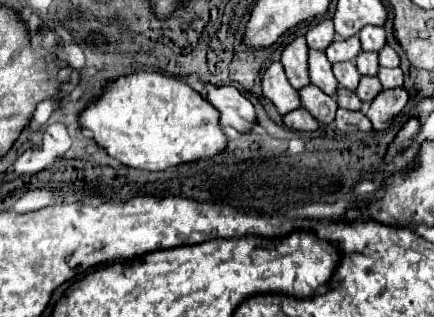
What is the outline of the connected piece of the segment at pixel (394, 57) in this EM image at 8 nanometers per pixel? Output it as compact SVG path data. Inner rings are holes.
M385 45L379 51L379 63L381 63L381 67L399 67L399 55L395 53L393 47Z

